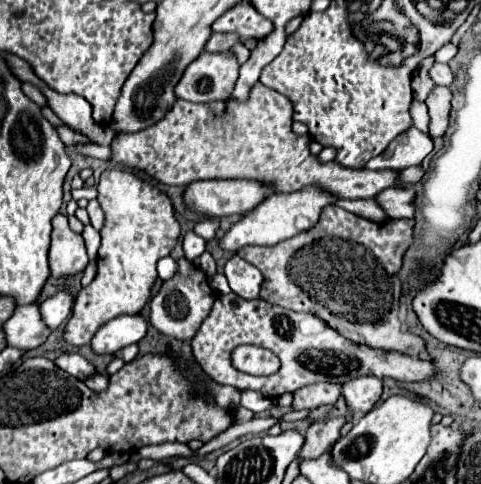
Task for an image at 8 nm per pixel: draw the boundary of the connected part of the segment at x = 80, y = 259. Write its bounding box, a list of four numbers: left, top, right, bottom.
[48,214,88,278]

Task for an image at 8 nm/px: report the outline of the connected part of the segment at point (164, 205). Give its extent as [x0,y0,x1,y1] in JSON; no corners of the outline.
[64,170,180,346]

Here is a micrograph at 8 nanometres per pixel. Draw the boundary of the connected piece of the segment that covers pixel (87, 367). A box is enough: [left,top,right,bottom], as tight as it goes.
[56,354,98,380]

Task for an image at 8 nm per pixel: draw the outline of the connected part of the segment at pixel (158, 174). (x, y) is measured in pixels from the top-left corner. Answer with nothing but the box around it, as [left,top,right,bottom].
[110,82,398,198]

